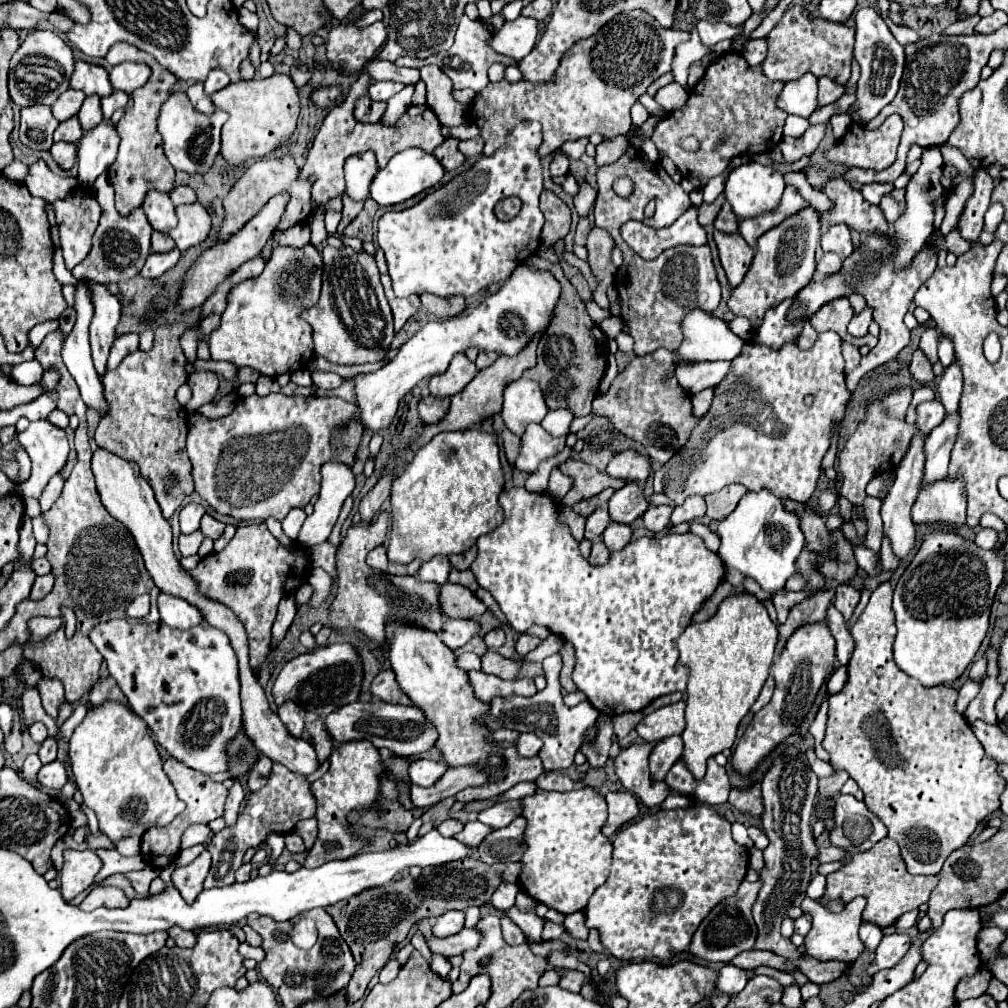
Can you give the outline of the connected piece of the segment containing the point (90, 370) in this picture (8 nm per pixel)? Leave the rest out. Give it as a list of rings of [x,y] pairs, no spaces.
[[[84,283],[76,287],[76,325],[68,339],[64,341],[62,349],[62,359],[68,369],[68,373],[74,377],[78,383],[80,395],[84,403],[92,409],[98,409],[102,415],[106,413],[106,401],[102,395],[102,381],[92,365],[92,355],[90,355],[90,339],[88,339],[88,325],[92,321],[92,301],[88,295],[88,289]]]

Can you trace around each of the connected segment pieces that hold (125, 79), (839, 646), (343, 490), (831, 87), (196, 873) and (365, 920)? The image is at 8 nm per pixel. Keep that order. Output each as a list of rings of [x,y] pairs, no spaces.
[[[120,63],[110,71],[110,83],[118,91],[132,93],[150,79],[150,67],[142,63]]]
[[[830,605],[826,611],[826,623],[830,623],[830,631],[836,641],[836,658],[841,665],[848,665],[854,650],[854,639],[847,628],[844,615]]]
[[[330,459],[322,465],[322,491],[314,504],[312,515],[306,518],[298,535],[298,541],[304,547],[312,547],[328,539],[352,489],[354,473],[350,465],[338,459]]]
[[[855,59],[852,60],[852,77],[848,79],[846,85],[836,85],[836,81],[832,81],[830,77],[820,77],[820,81],[818,81],[820,105],[828,105],[828,103],[838,101],[846,91],[854,89],[858,77],[860,77],[860,69],[858,69],[858,63],[856,63]]]
[[[204,851],[190,865],[174,869],[172,881],[178,887],[178,891],[186,903],[192,903],[192,899],[196,899],[196,895],[200,895],[202,883],[210,871],[210,865],[212,865],[212,857],[208,851]]]
[[[478,859],[452,861],[440,867],[422,869],[422,879],[418,883],[414,883],[412,877],[406,875],[400,881],[372,887],[354,895],[352,899],[344,899],[342,903],[328,907],[326,911],[332,915],[336,927],[340,929],[340,935],[348,943],[356,961],[356,971],[344,989],[346,1001],[354,1003],[366,993],[370,979],[388,963],[398,943],[406,939],[410,927],[416,921],[432,915],[442,915],[452,909],[466,911],[474,905],[484,907],[500,883],[518,883],[522,867],[524,865],[520,861],[496,865],[486,865]]]

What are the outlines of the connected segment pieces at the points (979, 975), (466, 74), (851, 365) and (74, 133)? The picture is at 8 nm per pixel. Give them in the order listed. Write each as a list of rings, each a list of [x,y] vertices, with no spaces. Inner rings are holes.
[[[982,963],[980,971],[976,971],[972,977],[966,977],[956,985],[956,993],[954,993],[956,1001],[968,999],[968,997],[980,997],[988,989],[990,979],[992,979],[992,971],[986,967],[986,963]]]
[[[464,15],[460,19],[460,25],[458,25],[458,31],[456,31],[456,39],[454,39],[454,45],[450,47],[450,51],[446,53],[438,53],[438,55],[432,55],[428,58],[418,57],[401,57],[396,61],[396,65],[404,65],[404,67],[416,67],[416,69],[422,69],[424,65],[428,63],[436,63],[438,67],[444,69],[446,75],[450,75],[452,83],[454,83],[454,89],[474,89],[476,93],[480,93],[488,83],[488,69],[494,65],[494,63],[504,63],[504,65],[514,65],[516,59],[510,59],[506,55],[500,55],[496,53],[488,41],[492,39],[492,31],[486,27],[484,21],[478,21],[478,19],[470,19],[468,15]]]
[[[844,343],[844,359],[846,359],[846,369],[852,371],[860,365],[860,351],[856,347]]]
[[[74,117],[74,119],[68,119],[68,121],[64,121],[64,123],[58,125],[58,129],[54,131],[54,141],[70,141],[70,143],[76,143],[82,133],[84,131],[80,127],[80,121],[78,121],[78,117]]]

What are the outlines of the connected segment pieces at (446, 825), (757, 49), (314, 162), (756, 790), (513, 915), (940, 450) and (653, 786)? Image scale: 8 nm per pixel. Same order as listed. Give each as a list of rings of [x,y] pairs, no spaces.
[[[446,819],[446,821],[442,821],[436,829],[438,829],[440,835],[444,835],[444,837],[454,837],[456,833],[460,833],[460,831],[464,829],[464,823],[458,821],[458,819]]]
[[[753,39],[747,42],[744,45],[742,55],[750,66],[759,65],[767,55],[765,39]]]
[[[372,79],[366,81],[356,81],[346,97],[344,103],[336,105],[330,109],[330,113],[326,115],[314,145],[308,153],[306,165],[300,169],[300,177],[308,179],[314,177],[312,183],[312,207],[318,207],[326,201],[330,201],[332,197],[338,197],[344,193],[344,161],[346,157],[358,153],[358,151],[372,151],[378,157],[378,167],[382,169],[396,153],[400,153],[404,147],[424,147],[424,151],[434,151],[436,147],[440,147],[446,137],[442,135],[442,125],[436,117],[436,113],[428,107],[428,105],[410,105],[408,111],[394,123],[394,125],[386,125],[386,123],[360,123],[354,117],[354,89],[356,87],[368,87],[372,83]]]
[[[754,785],[752,789],[746,789],[746,791],[732,789],[728,801],[730,801],[738,811],[742,811],[742,813],[762,815],[762,795],[760,795],[760,787],[758,787],[758,785]]]
[[[510,907],[506,913],[508,913],[508,917],[510,917],[516,925],[522,927],[522,931],[524,931],[524,935],[526,935],[526,941],[528,941],[530,945],[542,943],[542,925],[544,925],[544,921],[542,921],[540,917],[528,915],[528,913],[522,913],[522,911],[516,911],[516,907]]]
[[[948,415],[938,427],[930,431],[924,441],[924,479],[922,485],[930,485],[948,477],[948,461],[950,451],[958,431],[958,415]]]
[[[642,743],[622,749],[622,753],[614,759],[616,775],[622,785],[640,797],[646,807],[660,807],[662,801],[670,795],[670,787],[662,781],[654,781],[650,775],[648,759],[656,743]]]

